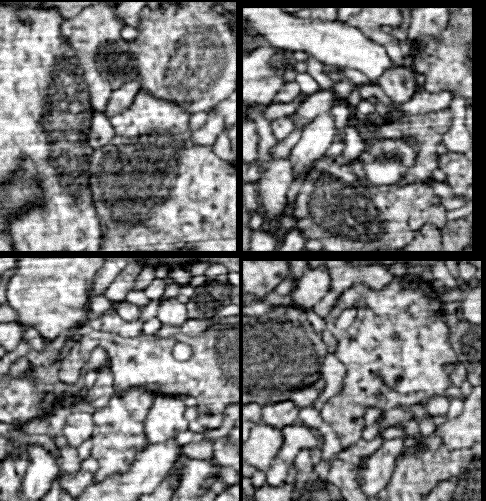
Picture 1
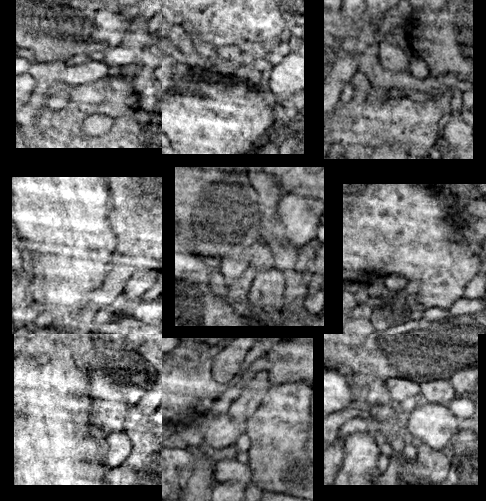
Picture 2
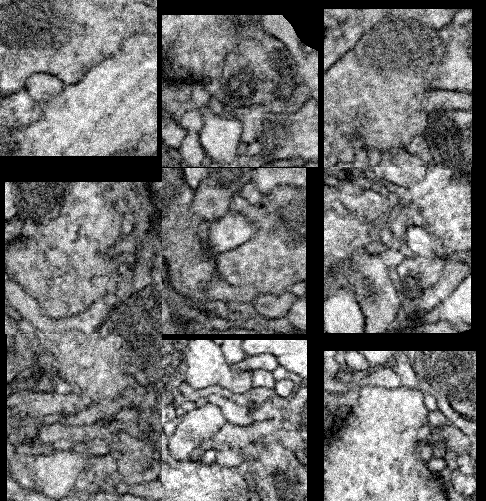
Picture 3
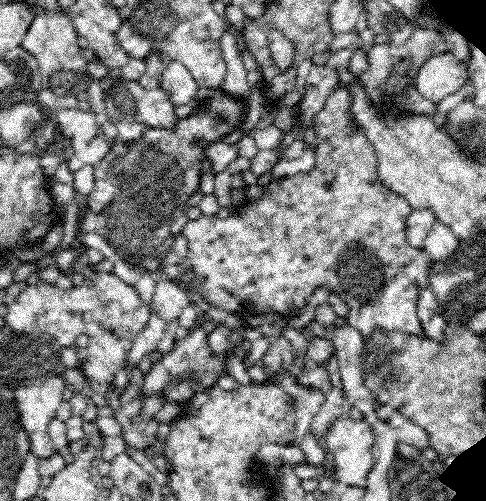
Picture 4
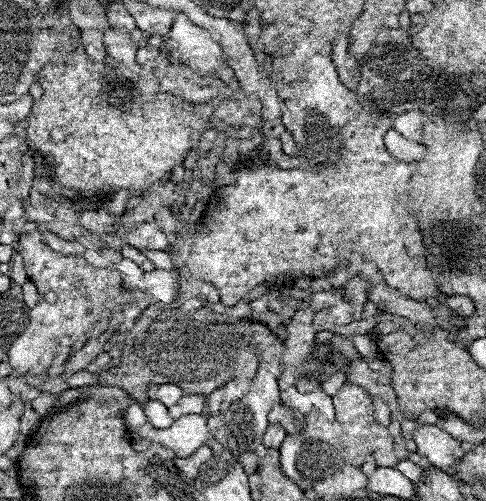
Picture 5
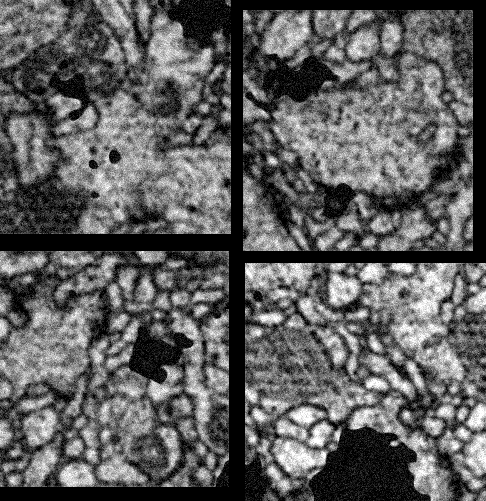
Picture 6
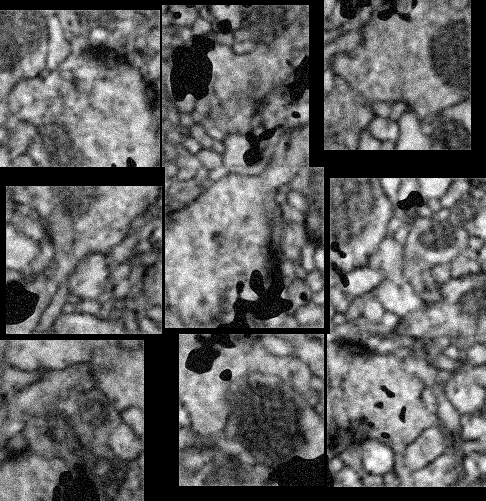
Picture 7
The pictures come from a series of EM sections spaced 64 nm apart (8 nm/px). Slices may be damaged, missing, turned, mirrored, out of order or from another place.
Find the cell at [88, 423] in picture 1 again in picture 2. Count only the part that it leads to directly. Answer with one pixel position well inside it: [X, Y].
[222, 432]

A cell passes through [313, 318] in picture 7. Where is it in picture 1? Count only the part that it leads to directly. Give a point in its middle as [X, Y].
[129, 312]

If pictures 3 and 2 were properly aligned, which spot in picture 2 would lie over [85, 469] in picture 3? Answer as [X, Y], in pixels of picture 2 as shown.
[291, 241]

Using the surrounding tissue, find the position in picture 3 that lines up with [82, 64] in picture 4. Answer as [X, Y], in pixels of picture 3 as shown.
[280, 156]

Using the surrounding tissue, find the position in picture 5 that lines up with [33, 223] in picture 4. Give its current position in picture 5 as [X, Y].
[93, 418]

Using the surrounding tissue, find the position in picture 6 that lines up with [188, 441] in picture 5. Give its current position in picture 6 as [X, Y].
[287, 461]

